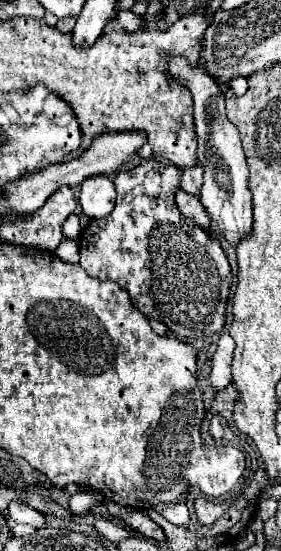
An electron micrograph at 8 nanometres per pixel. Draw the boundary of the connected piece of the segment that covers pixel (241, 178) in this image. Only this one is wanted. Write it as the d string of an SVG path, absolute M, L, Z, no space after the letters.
M171 56L169 74L177 84L181 84L193 94L193 102L195 102L195 126L197 126L197 142L199 142L197 158L205 170L199 200L205 206L211 220L219 226L225 242L231 248L237 248L239 240L249 236L249 232L253 230L251 190L247 188L249 168L241 148L239 132L225 116L225 98L217 98L221 92L219 84L203 68L191 66L189 60L185 60L185 56Z

